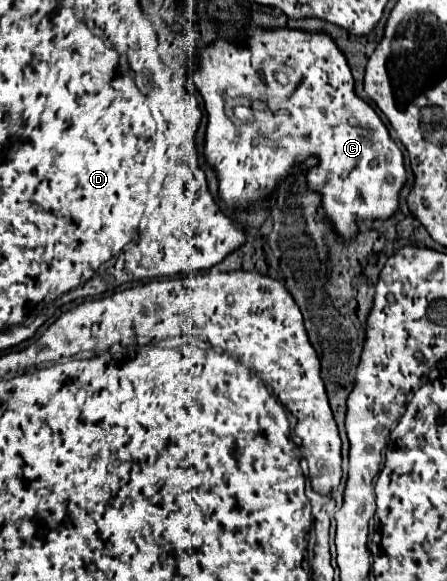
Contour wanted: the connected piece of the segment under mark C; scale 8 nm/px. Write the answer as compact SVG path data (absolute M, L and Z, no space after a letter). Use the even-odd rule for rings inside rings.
M251 29L251 33L247 33L251 39L249 39L249 47L237 47L233 43L227 43L227 41L215 41L211 47L203 49L203 53L199 55L199 69L191 75L193 83L197 85L203 101L205 101L205 109L207 109L207 115L209 115L209 123L207 123L207 137L205 137L205 157L209 161L209 165L215 169L217 177L219 177L219 195L221 199L225 199L227 205L233 205L233 207L245 207L253 201L263 201L267 199L275 189L277 189L277 181L281 181L283 177L289 175L289 171L295 167L295 163L301 163L305 161L307 157L315 155L319 159L319 165L313 167L309 173L307 173L307 181L309 181L309 187L315 189L317 193L323 195L323 209L327 213L327 219L333 223L333 227L337 229L337 233L345 239L353 237L357 233L357 223L355 219L387 219L395 213L397 205L399 205L399 191L405 183L405 165L403 165L403 153L401 149L395 145L395 141L389 137L389 131L387 127L383 125L383 121L379 119L379 115L373 111L373 107L359 99L355 95L355 89L353 89L353 75L351 75L351 69L347 65L347 59L345 55L339 51L339 47L333 43L333 39L325 33L305 33L305 31L295 31L295 29ZM243 99L247 99L249 103L253 101L259 101L259 103L265 103L269 109L275 109L275 111L283 111L283 123L273 129L273 131L263 131L263 135L255 133L255 129L251 127L241 127L241 125L235 125L227 115L227 103L241 103Z

